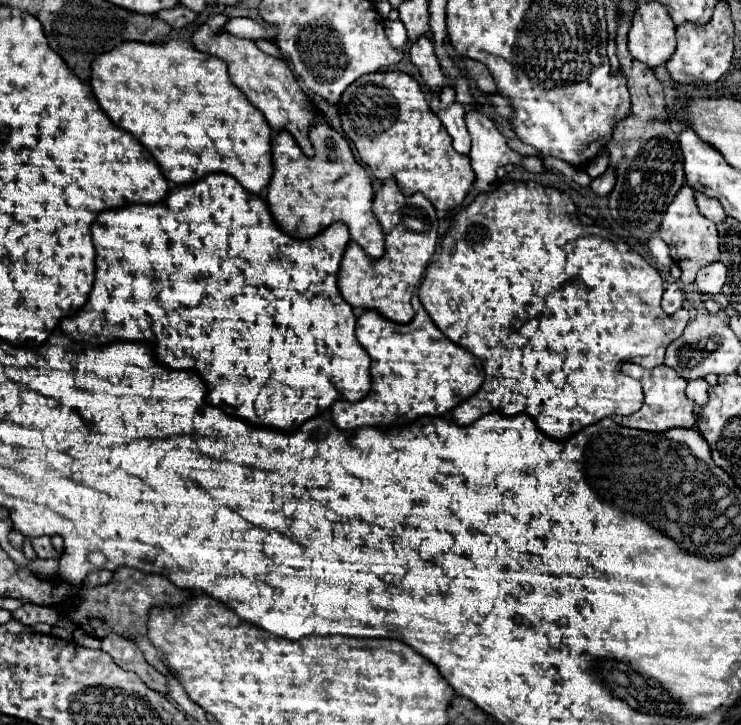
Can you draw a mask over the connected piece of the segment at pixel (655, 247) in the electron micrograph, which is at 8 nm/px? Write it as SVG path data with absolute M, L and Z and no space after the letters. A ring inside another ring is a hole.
M653 234L651 238L649 238L649 252L657 258L657 262L659 264L663 264L663 266L669 266L673 260L671 260L671 256L669 256L669 248L665 246L665 242L657 236L657 234Z

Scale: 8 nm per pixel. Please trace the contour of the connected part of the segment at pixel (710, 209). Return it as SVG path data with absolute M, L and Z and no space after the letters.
M695 192L695 202L697 202L697 208L699 208L699 212L705 216L705 218L709 218L711 222L723 222L725 220L725 210L723 210L723 206L719 204L719 200L715 200L715 198L709 198L709 196L703 196L701 192Z

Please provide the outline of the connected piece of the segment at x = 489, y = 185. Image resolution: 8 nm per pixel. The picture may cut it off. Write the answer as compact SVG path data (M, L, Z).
M471 112L465 116L467 120L467 128L469 128L469 134L473 138L473 146L471 146L471 154L469 154L469 160L471 160L471 168L475 172L475 182L473 182L473 188L475 192L473 194L489 194L493 188L495 188L495 178L497 178L497 168L499 166L505 166L505 164L513 164L513 166L523 166L525 170L529 172L541 172L543 170L543 162L539 158L533 158L533 156L527 156L527 158L521 158L521 154L513 152L509 146L507 146L507 140L503 138L503 134L495 128L495 124L481 112Z

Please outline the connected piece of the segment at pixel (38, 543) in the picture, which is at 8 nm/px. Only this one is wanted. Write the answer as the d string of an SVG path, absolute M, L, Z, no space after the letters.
M47 536L33 538L33 548L35 548L35 552L37 552L37 558L59 558L59 556L61 556L61 554L53 548L51 538L47 538Z

